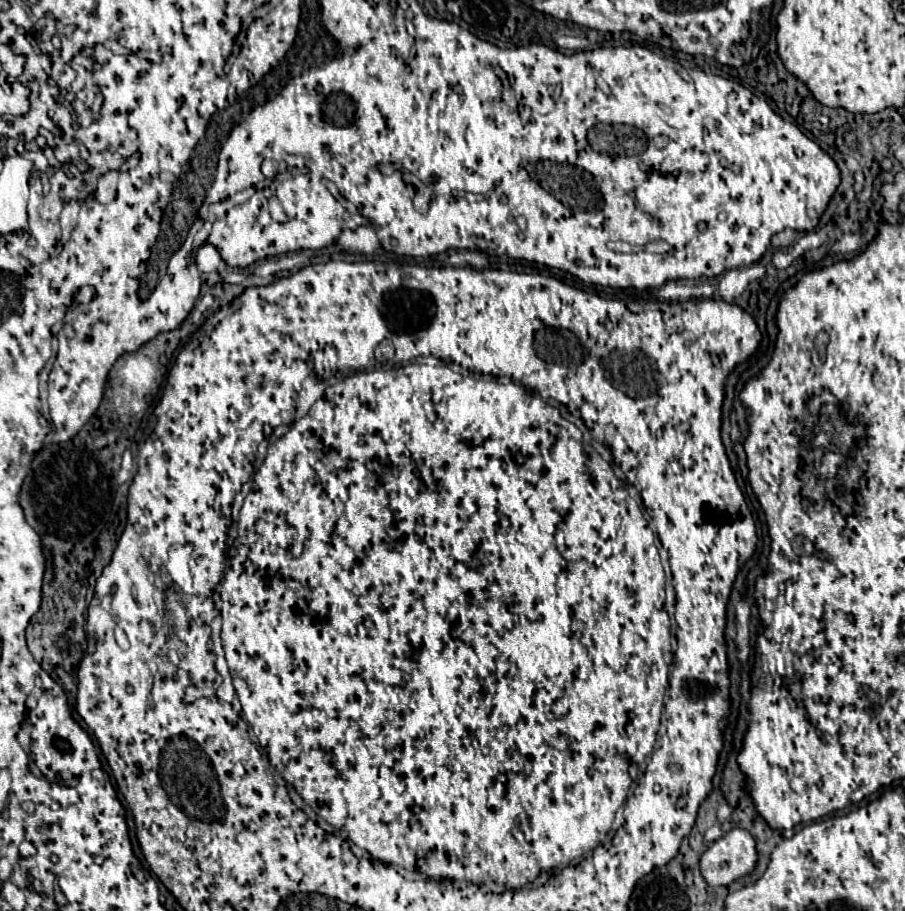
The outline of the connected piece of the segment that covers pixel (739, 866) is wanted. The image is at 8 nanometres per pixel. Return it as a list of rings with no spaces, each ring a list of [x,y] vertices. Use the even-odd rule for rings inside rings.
[[[731,829],[707,845],[699,859],[701,875],[711,887],[729,885],[753,871],[757,861],[755,841],[745,829]]]

